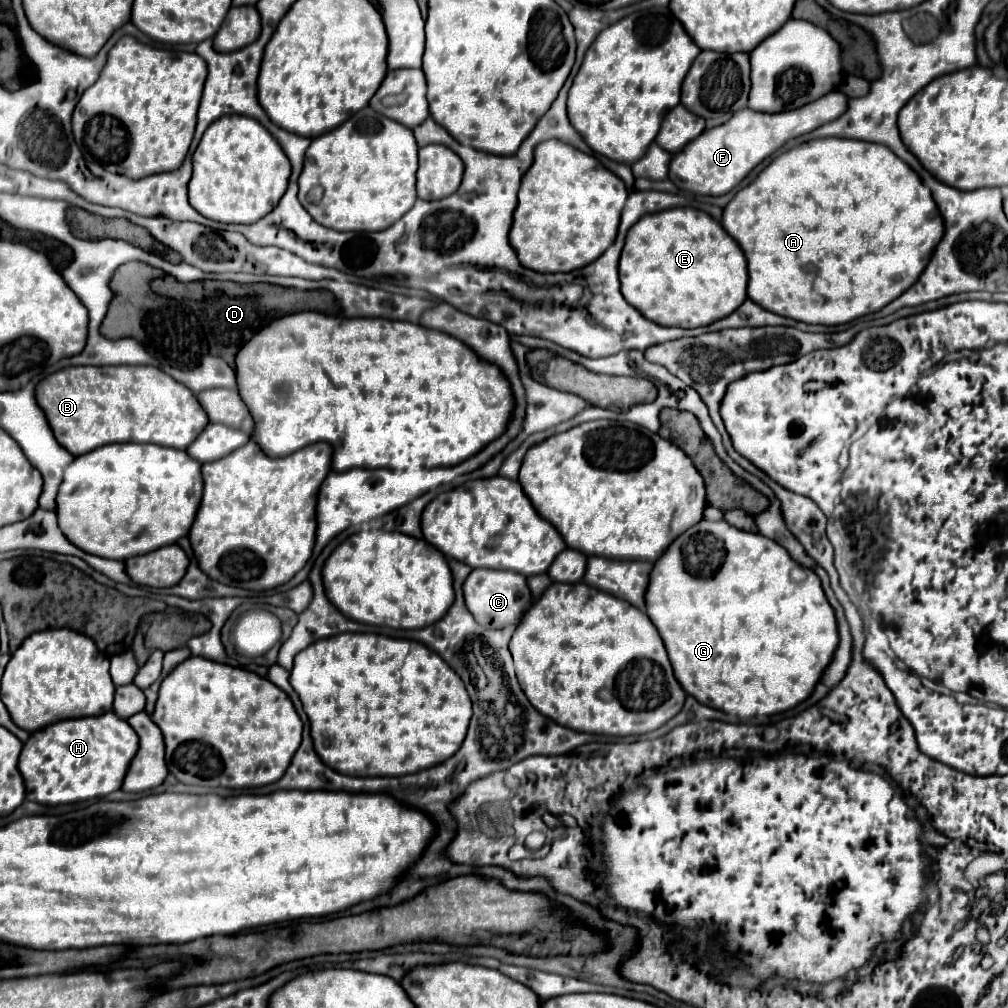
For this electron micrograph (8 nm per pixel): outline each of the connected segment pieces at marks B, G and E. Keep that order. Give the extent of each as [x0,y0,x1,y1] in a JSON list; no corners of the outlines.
[[36,366,208,456],[646,520,838,718],[618,208,746,328]]

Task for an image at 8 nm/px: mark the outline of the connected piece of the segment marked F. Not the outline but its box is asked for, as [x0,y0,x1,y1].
[668,90,848,196]

